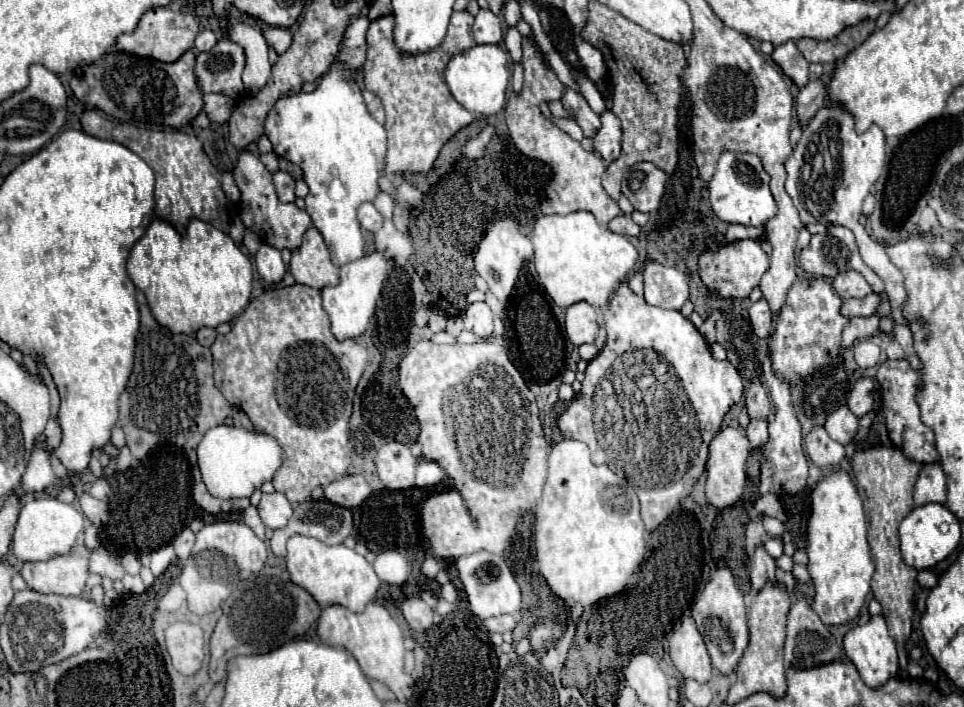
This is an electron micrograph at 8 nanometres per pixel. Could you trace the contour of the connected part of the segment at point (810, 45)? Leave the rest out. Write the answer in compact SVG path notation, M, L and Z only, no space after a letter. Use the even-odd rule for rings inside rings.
M863 21L861 25L847 27L835 39L829 41L801 39L797 41L797 47L809 63L837 63L849 51L859 47L873 31L875 31L875 21Z

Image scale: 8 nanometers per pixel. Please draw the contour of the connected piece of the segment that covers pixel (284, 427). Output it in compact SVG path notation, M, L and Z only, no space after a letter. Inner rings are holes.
M291 285L291 287L283 287L283 289L265 291L263 295L255 297L255 299L249 303L249 307L233 321L233 327L231 327L231 331L229 331L227 335L215 339L215 343L211 345L211 353L213 353L213 367L215 367L215 387L219 389L219 367L221 367L221 371L225 371L225 373L223 373L223 383L221 383L221 393L223 393L223 397L225 397L231 405L241 407L241 409L247 413L247 417L251 419L253 427L255 427L257 431L261 431L261 433L267 433L267 435L275 437L277 443L279 443L279 447L283 449L285 459L283 459L281 467L279 467L279 469L275 471L275 475L273 475L275 491L283 493L291 503L301 503L301 501L305 501L305 499L311 495L311 491L313 491L315 487L327 487L329 483L337 481L337 479L341 479L341 477L347 474L356 474L359 471L359 467L356 463L351 464L349 417L351 417L351 407L355 405L355 399L357 399L357 391L355 396L355 387L357 387L357 383L359 383L359 379L361 379L361 373L363 373L363 369L365 369L365 365L367 365L367 349L365 349L363 345L359 345L355 339L343 339L343 341L335 339L335 335L331 333L329 315L325 313L325 309L323 309L323 305L321 305L321 291L319 291L319 289L305 287L305 285ZM293 355L303 357L303 365L299 365L299 371L295 371L295 373L291 375L291 369L293 369L291 365L299 361L299 359L295 359ZM291 397L297 397L297 411L299 411L299 413L295 415L295 419L287 417L287 413L285 413L285 409L283 409L283 405L289 405L289 401L293 401Z

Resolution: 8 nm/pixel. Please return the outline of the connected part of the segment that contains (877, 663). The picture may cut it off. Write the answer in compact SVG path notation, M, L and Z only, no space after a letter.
M875 615L871 617L865 625L857 625L853 629L849 629L843 637L843 649L845 655L849 657L849 661L857 667L861 679L871 687L871 689L879 689L883 687L891 677L897 675L897 647L895 641L891 639L885 619L883 615Z

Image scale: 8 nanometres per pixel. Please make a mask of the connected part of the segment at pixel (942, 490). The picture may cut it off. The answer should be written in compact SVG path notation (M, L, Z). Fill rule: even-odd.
M939 463L925 465L915 483L915 505L917 507L925 503L945 505L945 499L947 499L947 483L941 465Z

